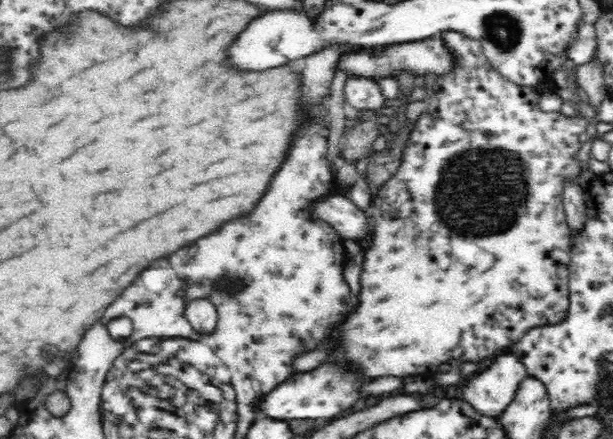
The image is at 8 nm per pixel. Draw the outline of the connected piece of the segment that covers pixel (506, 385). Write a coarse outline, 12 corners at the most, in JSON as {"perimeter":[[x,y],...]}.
{"perimeter":[[500,356],[466,382],[462,396],[497,419],[527,377],[516,356]]}

